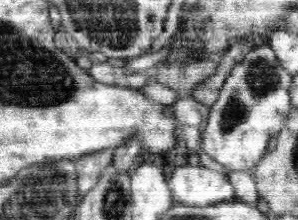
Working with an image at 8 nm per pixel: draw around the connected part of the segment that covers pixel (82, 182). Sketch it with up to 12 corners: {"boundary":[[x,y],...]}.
{"boundary":[[114,150],[73,159],[83,197],[113,162]]}

